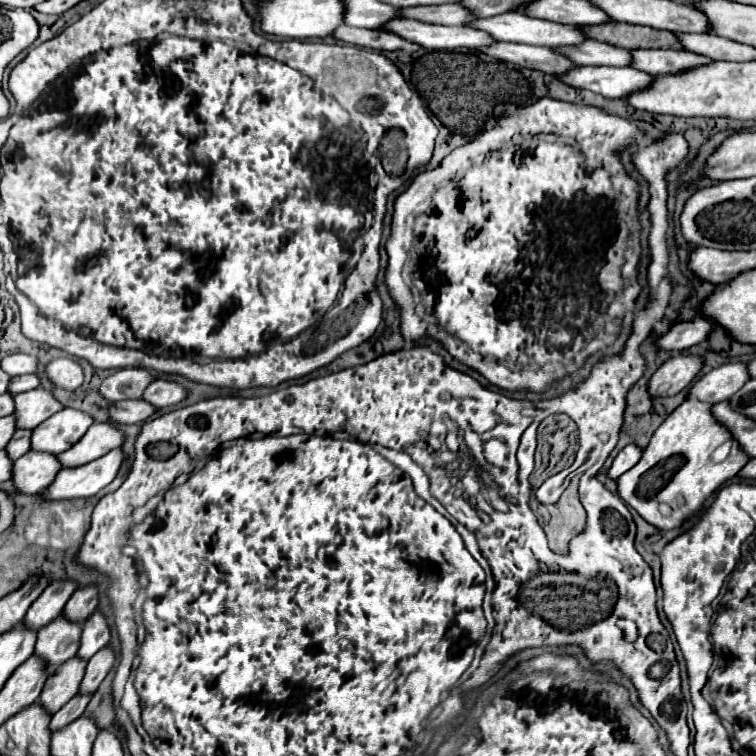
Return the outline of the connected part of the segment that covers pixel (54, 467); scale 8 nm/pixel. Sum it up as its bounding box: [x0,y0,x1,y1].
[12,452,60,496]

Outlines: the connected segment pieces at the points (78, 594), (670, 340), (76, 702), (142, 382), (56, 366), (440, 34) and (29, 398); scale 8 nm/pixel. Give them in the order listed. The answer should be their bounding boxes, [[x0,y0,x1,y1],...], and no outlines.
[[62,586,98,624],[656,320,712,350],[50,694,90,732],[98,368,154,400],[44,358,84,390],[380,18,494,50],[14,390,62,428]]

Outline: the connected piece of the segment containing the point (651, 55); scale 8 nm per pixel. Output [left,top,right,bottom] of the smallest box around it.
[632,50,710,74]

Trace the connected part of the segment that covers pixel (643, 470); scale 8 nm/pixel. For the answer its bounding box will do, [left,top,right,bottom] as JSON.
[618,402,748,530]

